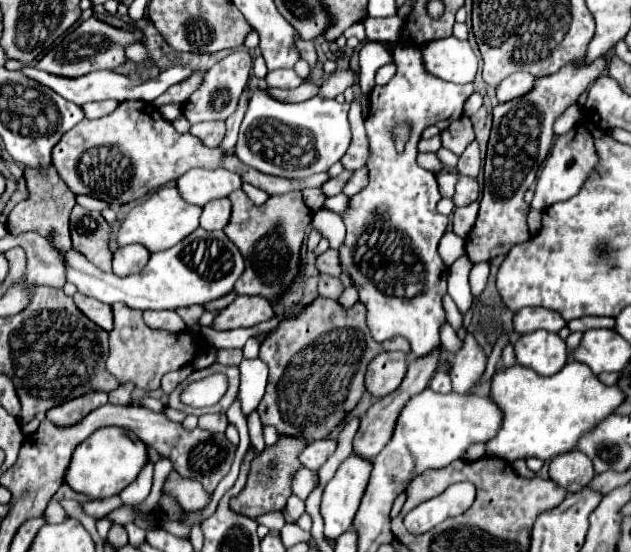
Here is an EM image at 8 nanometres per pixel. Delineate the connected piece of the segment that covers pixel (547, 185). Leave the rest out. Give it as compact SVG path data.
M574 125L568 133L558 135L542 169L540 169L538 183L536 183L536 195L530 205L538 211L544 211L546 207L550 207L558 201L570 199L584 185L586 177L590 175L590 171L594 169L596 163L598 163L598 155L594 149L594 139L584 125Z

